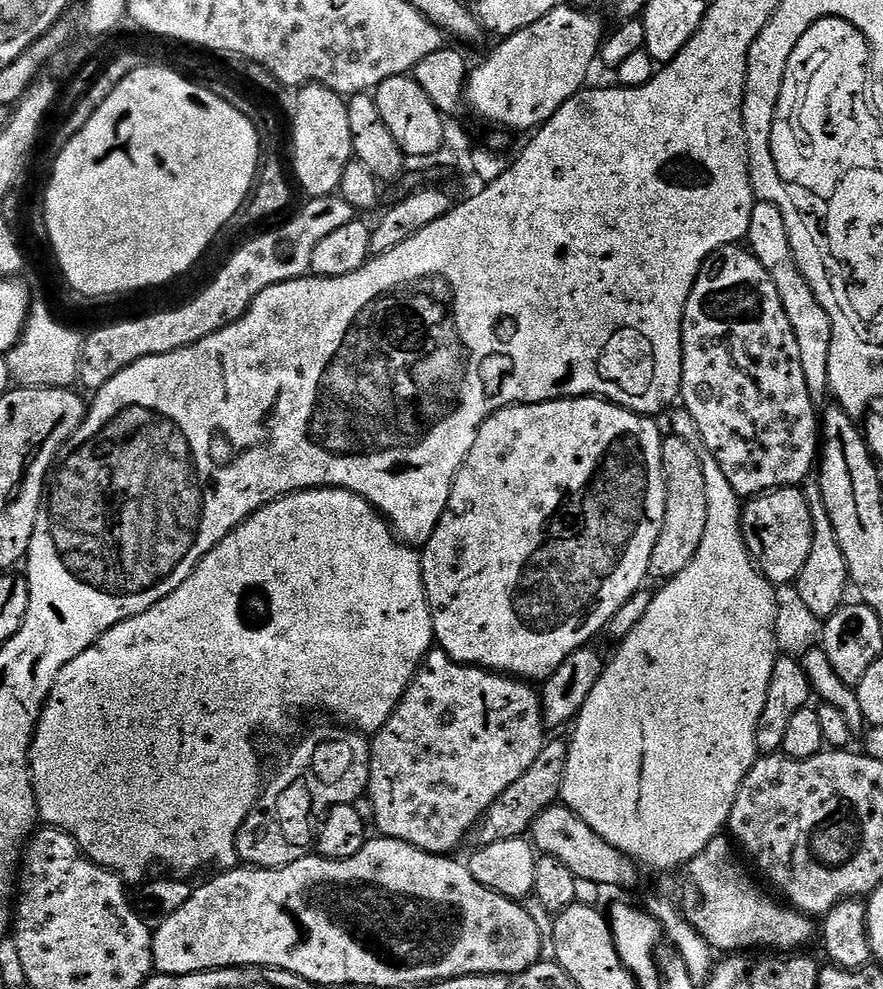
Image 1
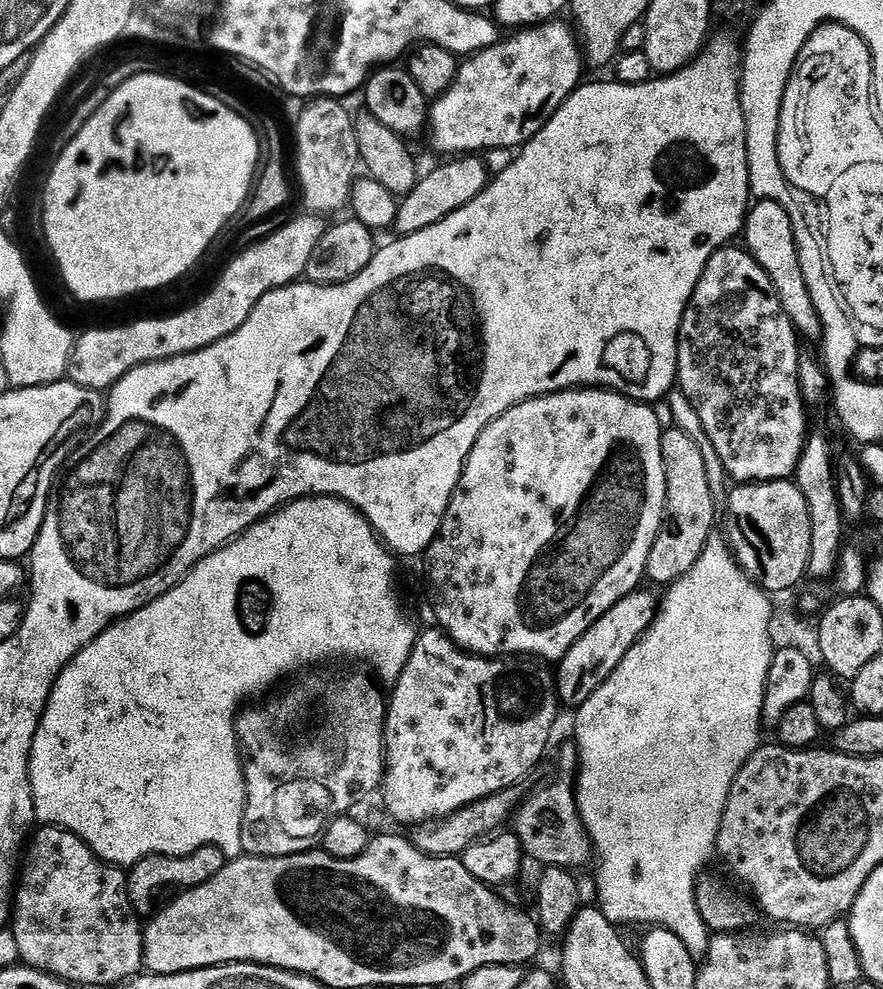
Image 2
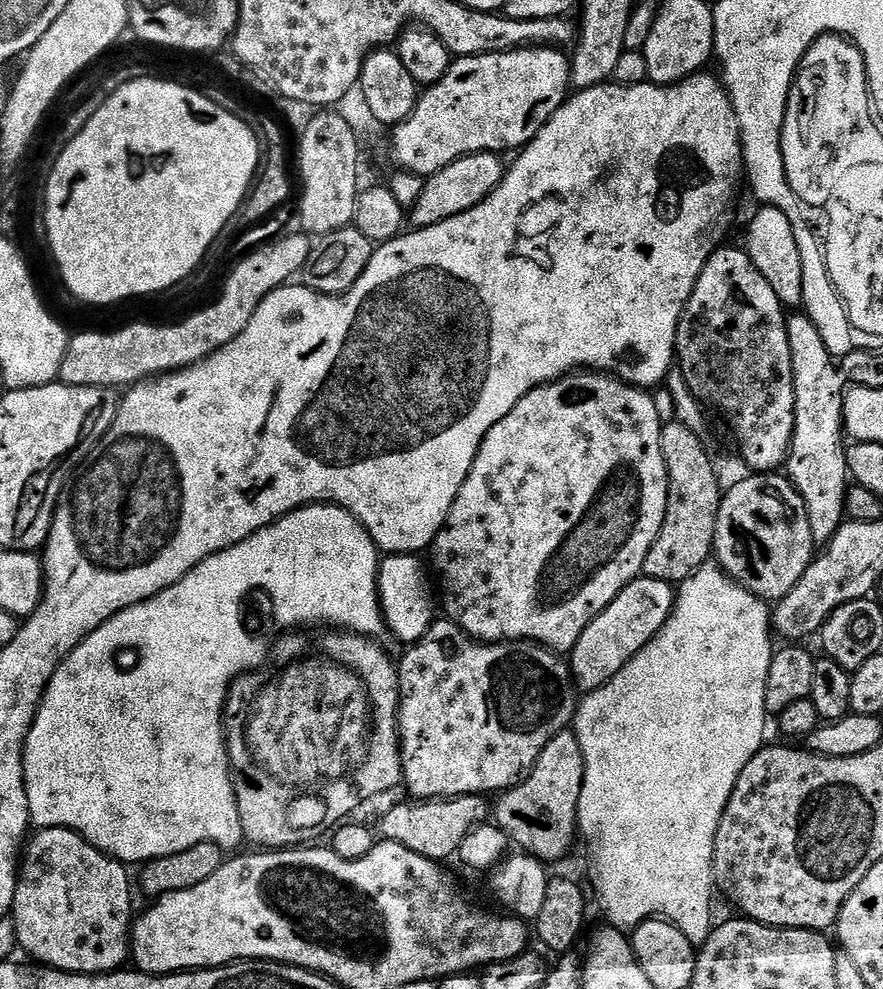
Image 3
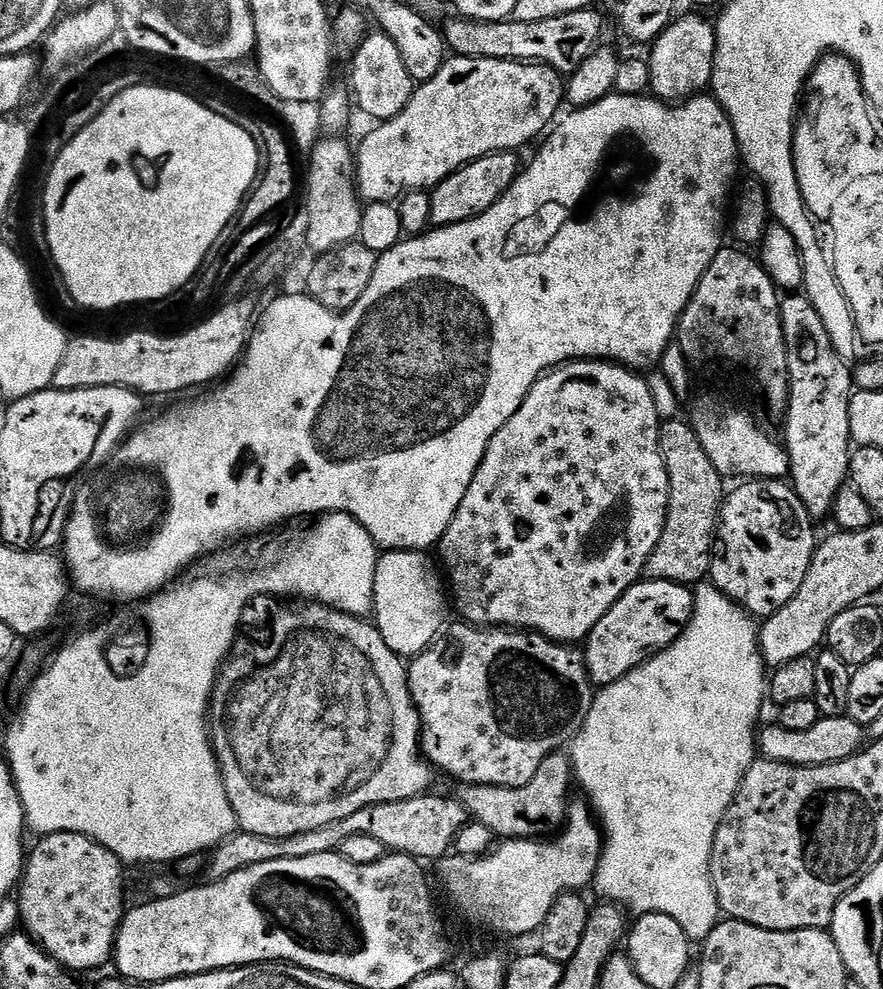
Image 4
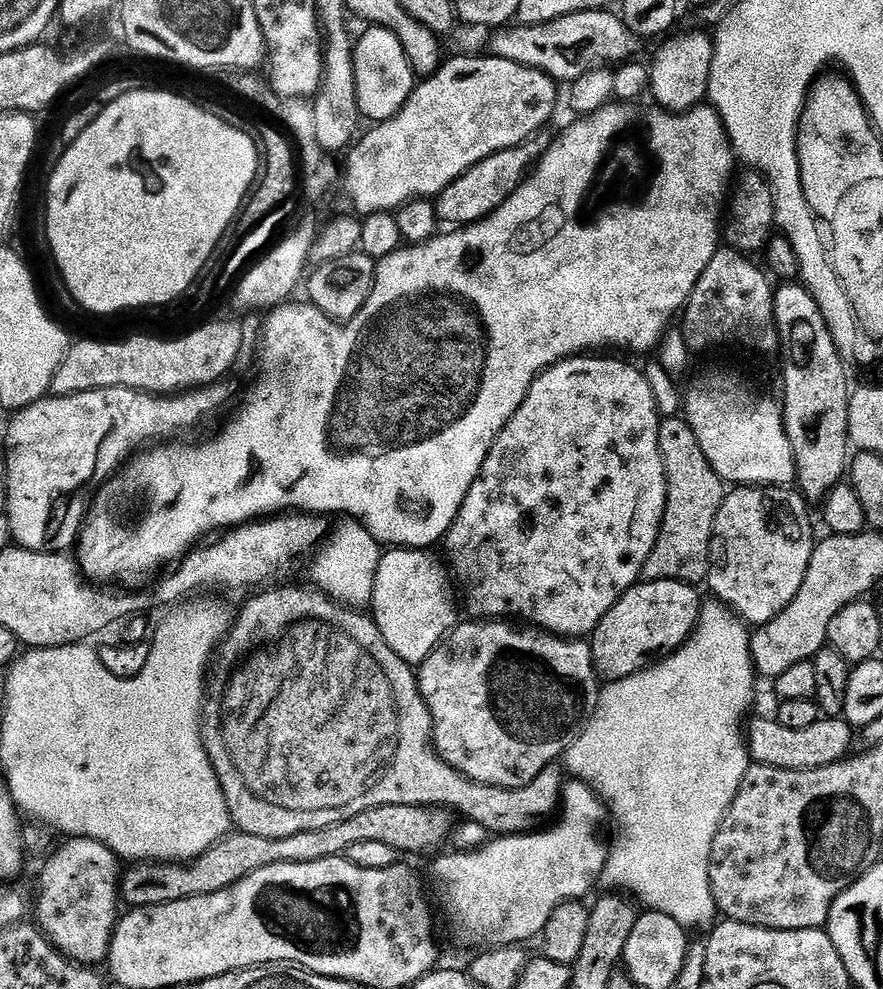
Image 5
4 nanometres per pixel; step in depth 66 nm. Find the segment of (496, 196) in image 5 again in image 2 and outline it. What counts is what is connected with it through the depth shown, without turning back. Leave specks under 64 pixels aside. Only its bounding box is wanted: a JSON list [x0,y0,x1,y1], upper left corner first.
[393,154,490,236]

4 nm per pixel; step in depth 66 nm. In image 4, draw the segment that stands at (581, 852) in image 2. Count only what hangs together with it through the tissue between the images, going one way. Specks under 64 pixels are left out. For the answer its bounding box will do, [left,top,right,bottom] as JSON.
[462,751,573,840]

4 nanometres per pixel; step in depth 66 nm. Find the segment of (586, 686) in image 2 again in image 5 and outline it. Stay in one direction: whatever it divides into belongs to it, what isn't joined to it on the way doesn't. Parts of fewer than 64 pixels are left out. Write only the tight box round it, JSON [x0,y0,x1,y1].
[590,580,702,682]

